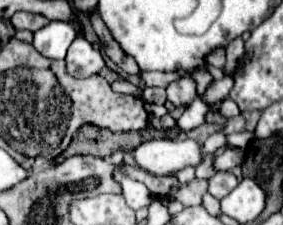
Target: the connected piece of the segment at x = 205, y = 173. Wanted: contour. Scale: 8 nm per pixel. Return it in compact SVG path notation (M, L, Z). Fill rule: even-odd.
M223 146L223 148L219 148L217 152L213 152L213 154L205 154L203 156L203 160L201 160L201 164L197 166L197 178L205 178L205 180L209 180L217 170L215 170L215 166L213 166L213 160L215 160L215 156L219 156L219 154L223 154L225 150L227 150L229 146Z

